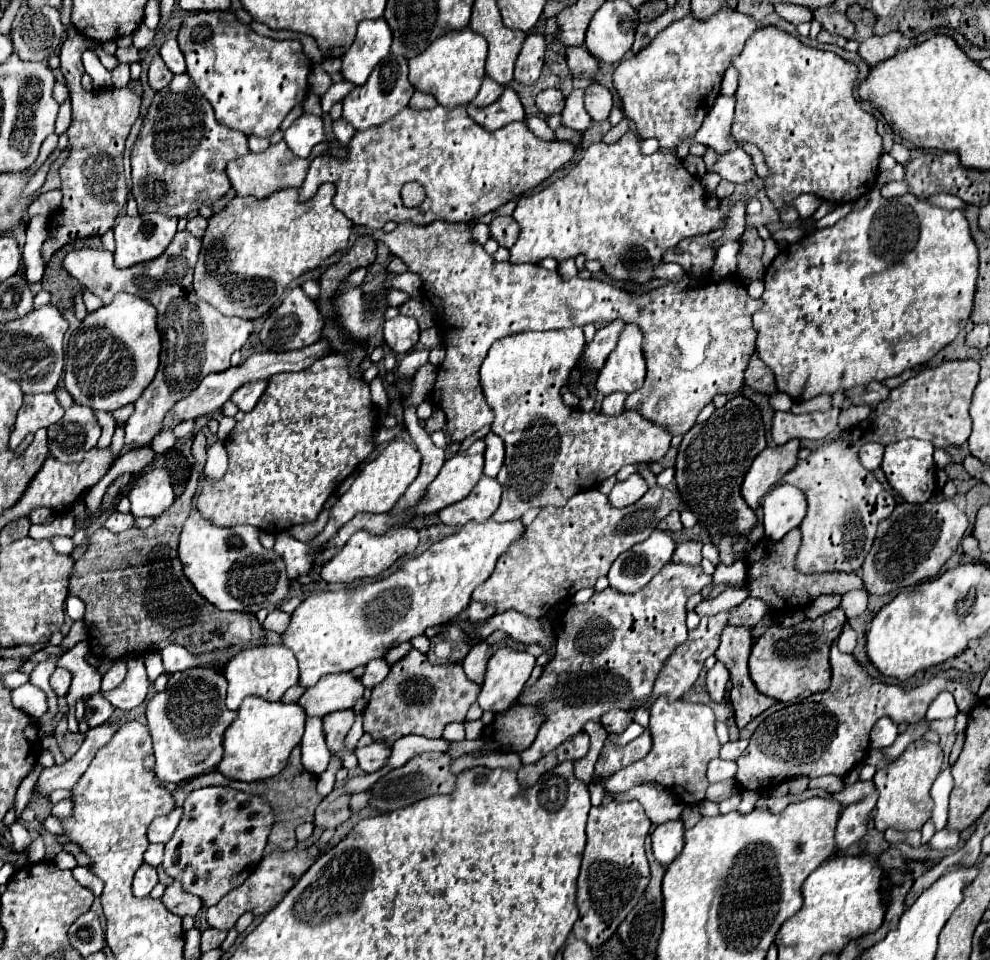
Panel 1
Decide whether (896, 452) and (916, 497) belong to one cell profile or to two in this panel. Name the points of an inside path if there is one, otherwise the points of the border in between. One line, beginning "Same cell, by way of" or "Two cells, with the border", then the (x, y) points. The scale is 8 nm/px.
Same cell, by way of (912, 465)

